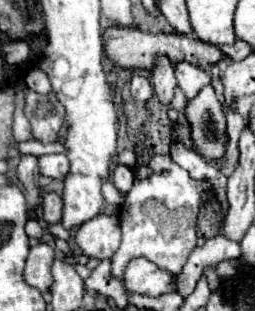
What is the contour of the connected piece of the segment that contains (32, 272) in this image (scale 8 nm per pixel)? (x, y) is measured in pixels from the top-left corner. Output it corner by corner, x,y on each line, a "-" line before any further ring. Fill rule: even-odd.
36,244
34,248
30,248
24,268
24,280
30,286
38,288
42,294
52,284
52,274
50,274
52,260
54,260
54,250
48,244

